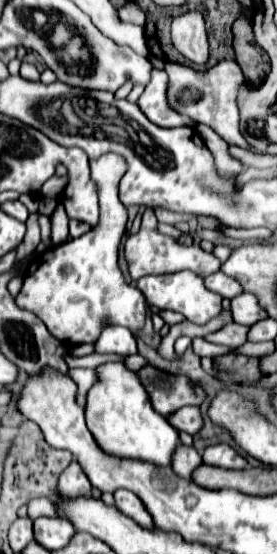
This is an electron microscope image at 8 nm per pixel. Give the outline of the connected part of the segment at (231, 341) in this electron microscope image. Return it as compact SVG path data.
M231 322L231 324L223 326L221 330L217 330L217 332L209 334L209 336L207 336L207 340L209 340L209 342L213 342L213 344L221 344L221 346L237 348L237 346L241 346L241 344L245 344L245 342L247 342L247 332L249 332L249 328L247 328L247 326Z

